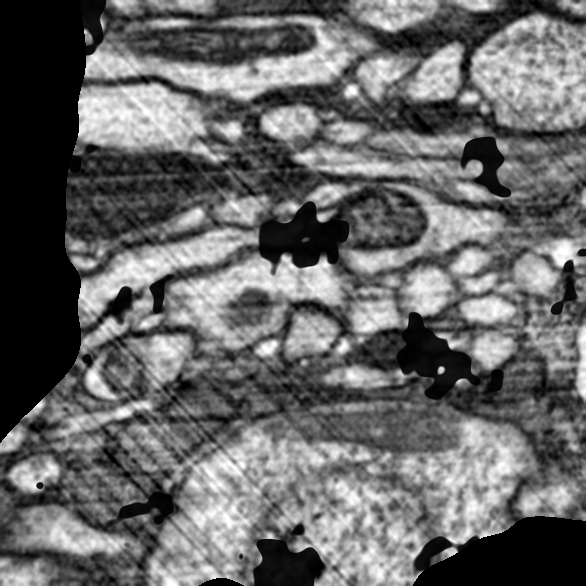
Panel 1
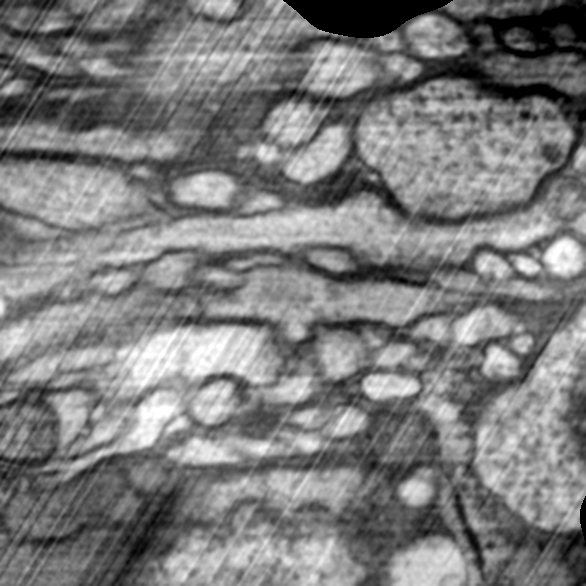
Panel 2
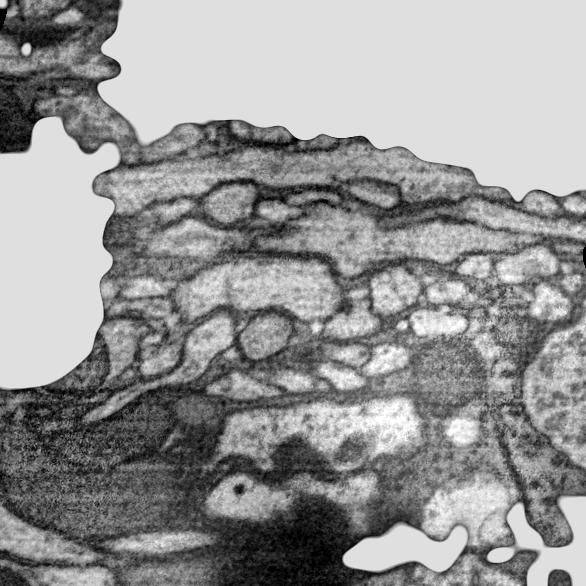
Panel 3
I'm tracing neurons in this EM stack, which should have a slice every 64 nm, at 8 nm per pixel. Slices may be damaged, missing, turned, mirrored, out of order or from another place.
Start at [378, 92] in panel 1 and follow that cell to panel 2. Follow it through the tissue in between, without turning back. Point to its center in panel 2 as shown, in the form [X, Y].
[292, 123]

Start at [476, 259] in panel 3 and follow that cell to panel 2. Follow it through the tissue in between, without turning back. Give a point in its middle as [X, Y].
[436, 328]

